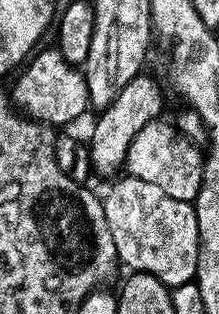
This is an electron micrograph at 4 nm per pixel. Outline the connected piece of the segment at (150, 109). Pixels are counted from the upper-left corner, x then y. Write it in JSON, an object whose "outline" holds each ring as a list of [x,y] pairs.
{"outline":[[[141,74],[130,78],[126,87],[118,93],[118,98],[114,98],[114,102],[110,102],[110,106],[106,106],[97,115],[100,117],[92,128],[92,140],[90,139],[93,173],[101,172],[104,176],[115,177],[115,172],[125,167],[130,142],[134,142],[138,130],[142,130],[142,126],[146,126],[152,120],[161,119],[163,112],[160,111],[163,108],[164,92],[154,77]]]}

